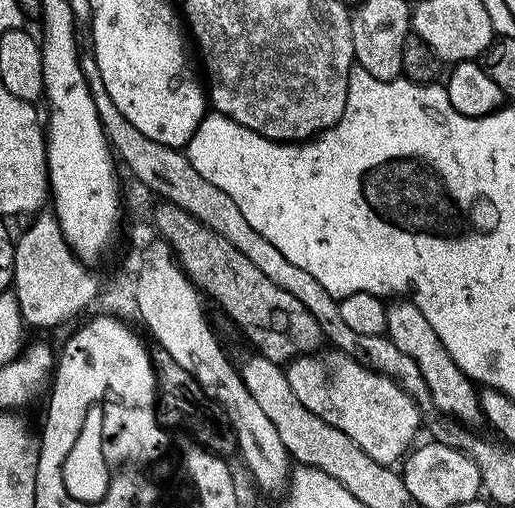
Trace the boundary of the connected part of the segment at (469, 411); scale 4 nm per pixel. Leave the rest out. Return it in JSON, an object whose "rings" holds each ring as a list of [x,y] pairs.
{"rings":[[[396,299],[388,305],[386,311],[386,336],[405,355],[410,355],[414,363],[418,363],[418,371],[422,371],[422,379],[426,379],[426,387],[430,387],[432,405],[445,413],[447,417],[454,417],[467,427],[476,427],[484,421],[484,412],[480,409],[480,394],[477,386],[460,370],[458,363],[450,359],[450,351],[442,347],[442,339],[438,339],[434,327],[414,303],[407,299]]]}

